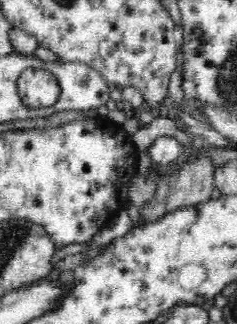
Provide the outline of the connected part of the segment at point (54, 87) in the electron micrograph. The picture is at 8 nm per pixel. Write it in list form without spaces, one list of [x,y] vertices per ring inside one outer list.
[[[25,69],[17,84],[22,103],[32,109],[51,107],[57,104],[61,96],[61,85],[57,77],[47,69]]]

